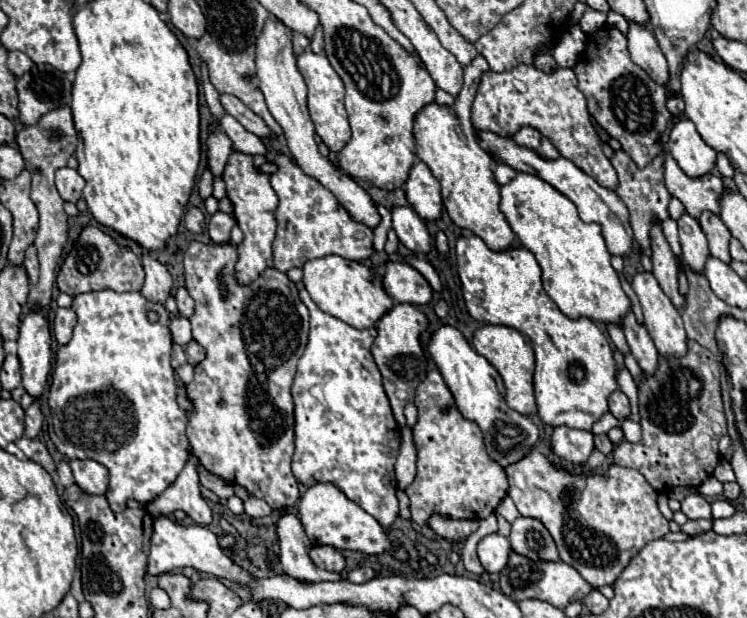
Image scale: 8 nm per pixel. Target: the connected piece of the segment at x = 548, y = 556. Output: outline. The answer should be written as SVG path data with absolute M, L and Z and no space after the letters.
M519 516L511 526L513 528L511 528L509 540L517 554L523 554L525 558L531 558L535 562L539 560L557 562L559 560L555 542L539 520Z

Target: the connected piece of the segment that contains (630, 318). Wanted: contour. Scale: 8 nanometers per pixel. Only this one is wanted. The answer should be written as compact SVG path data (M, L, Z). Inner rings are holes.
M633 310L625 314L621 326L623 326L625 338L627 338L629 350L631 350L631 354L637 358L641 370L643 370L645 374L653 374L653 372L655 372L655 366L657 366L657 356L659 356L659 352L655 350L655 344L651 342L651 336L647 334L647 328L637 322Z

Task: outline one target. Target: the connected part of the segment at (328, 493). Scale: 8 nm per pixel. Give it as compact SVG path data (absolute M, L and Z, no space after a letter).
M315 484L305 490L299 500L299 520L315 544L331 544L339 550L355 550L363 554L383 554L391 548L391 540L387 532L379 526L379 522L361 510L355 502L351 502L343 492L339 492L333 484Z

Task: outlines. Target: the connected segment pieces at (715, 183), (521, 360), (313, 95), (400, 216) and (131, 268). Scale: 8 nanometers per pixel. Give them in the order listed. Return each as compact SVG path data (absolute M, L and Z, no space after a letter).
M665 154L665 186L671 192L671 196L679 198L685 206L685 210L699 218L703 210L711 210L719 214L719 194L723 192L721 178L713 174L705 174L699 178L689 178L683 174L683 170L677 166L677 162L671 158L671 154Z
M481 326L475 334L473 334L473 346L477 350L477 354L481 354L483 358L489 360L489 364L493 364L497 368L497 372L501 374L505 388L507 388L507 404L509 408L521 412L521 414L533 414L537 410L535 406L535 396L533 389L533 375L535 369L535 356L531 342L515 328L509 326Z
M305 50L301 56L297 56L297 66L299 66L299 70L301 70L303 78L305 78L307 88L309 88L307 106L309 106L311 120L315 124L315 132L329 146L329 150L339 152L351 140L347 112L345 112L345 106L343 106L343 100L345 100L343 82L337 76L337 72L331 68L325 54L313 54L311 50Z
M409 206L393 208L393 228L405 248L415 254L429 254L433 248L425 220Z
M87 226L79 240L67 254L61 272L57 274L57 286L69 296L79 296L95 290L115 290L115 292L139 292L143 288L143 266L141 260L127 248L117 246L107 234L95 226Z

